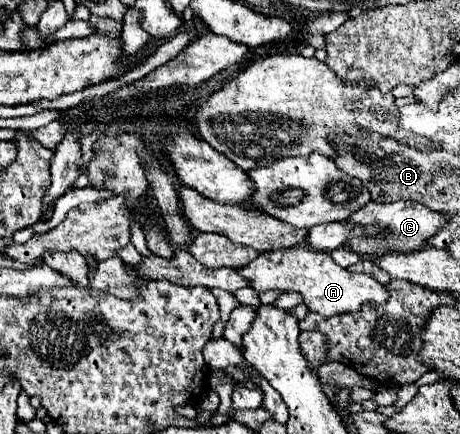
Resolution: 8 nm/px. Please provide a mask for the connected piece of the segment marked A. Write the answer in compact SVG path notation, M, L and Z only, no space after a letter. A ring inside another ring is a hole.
M289 248L289 250L275 250L259 254L251 264L239 270L247 280L251 280L257 292L265 290L295 290L303 294L303 300L311 312L319 312L323 316L339 316L347 312L359 312L363 304L383 304L391 296L387 284L371 278L369 274L349 272L333 262L329 252L319 252L311 248Z

